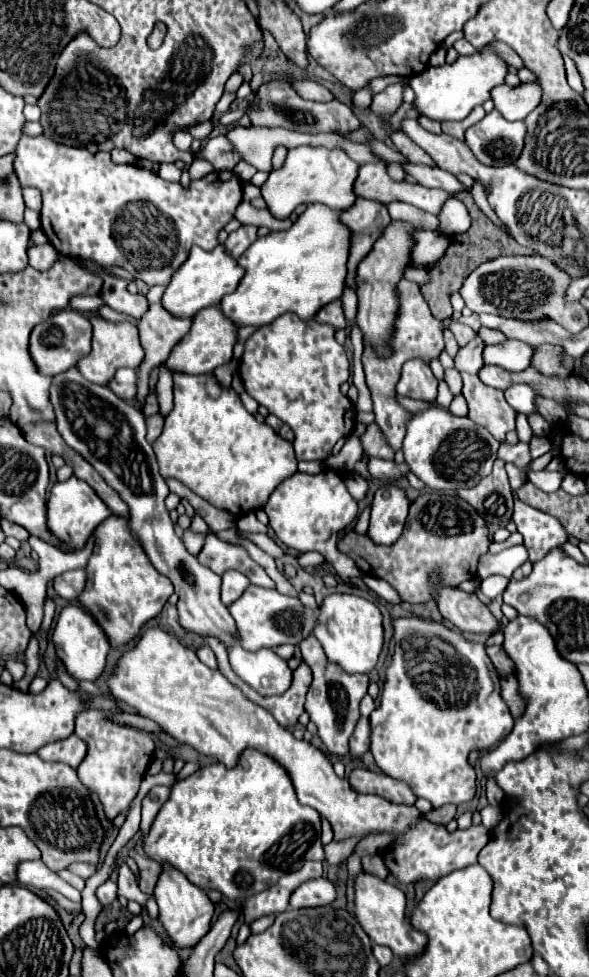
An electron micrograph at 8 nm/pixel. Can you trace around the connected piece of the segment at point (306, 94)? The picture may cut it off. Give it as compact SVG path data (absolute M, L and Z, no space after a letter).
M294 79L292 87L298 91L300 97L304 97L308 101L332 101L334 99L330 89L326 89L324 85L316 83L312 79Z

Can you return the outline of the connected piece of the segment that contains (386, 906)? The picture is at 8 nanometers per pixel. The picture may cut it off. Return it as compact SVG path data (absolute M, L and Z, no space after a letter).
M360 873L356 877L356 917L362 925L362 929L368 933L368 937L384 947L390 947L396 957L402 961L408 961L412 957L418 957L424 953L424 947L428 945L428 937L412 927L412 923L406 917L406 897L404 893L388 883L382 881L370 873Z

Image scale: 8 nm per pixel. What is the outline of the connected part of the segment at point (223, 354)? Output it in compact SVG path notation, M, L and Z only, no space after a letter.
M210 305L208 309L202 309L196 313L192 321L190 333L176 345L176 349L166 359L166 367L186 373L212 373L216 367L228 363L232 359L232 351L238 339L238 327L232 323L220 309L220 305Z

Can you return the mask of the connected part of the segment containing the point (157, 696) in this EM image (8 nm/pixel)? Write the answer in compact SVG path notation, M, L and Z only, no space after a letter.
M158 627L144 631L138 645L122 655L108 685L114 697L138 709L142 717L156 721L170 737L190 745L202 755L212 755L224 765L236 763L240 751L246 747L274 757L288 769L298 801L314 807L324 819L328 819L334 831L334 841L348 837L364 839L374 833L396 835L392 841L396 849L386 849L382 859L390 875L402 885L422 879L438 881L456 869L468 867L478 861L478 853L488 843L490 833L484 825L472 825L448 833L444 825L428 821L416 807L396 805L380 795L356 791L350 787L348 779L338 779L330 759L326 759L318 747L308 741L298 741L288 729L280 727L266 709L260 709L240 695L240 689L230 685L218 669L206 667L192 649L184 647L174 635Z

